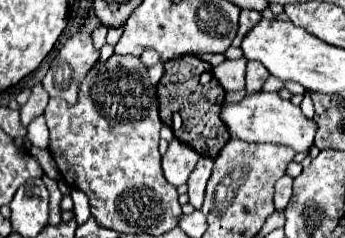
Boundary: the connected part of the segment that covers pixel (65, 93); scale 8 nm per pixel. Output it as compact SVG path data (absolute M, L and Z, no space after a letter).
M88 33L72 35L50 63L50 69L42 81L48 95L60 97L68 105L76 105L80 81L84 81L88 69L92 69L98 57L100 53L94 49Z

